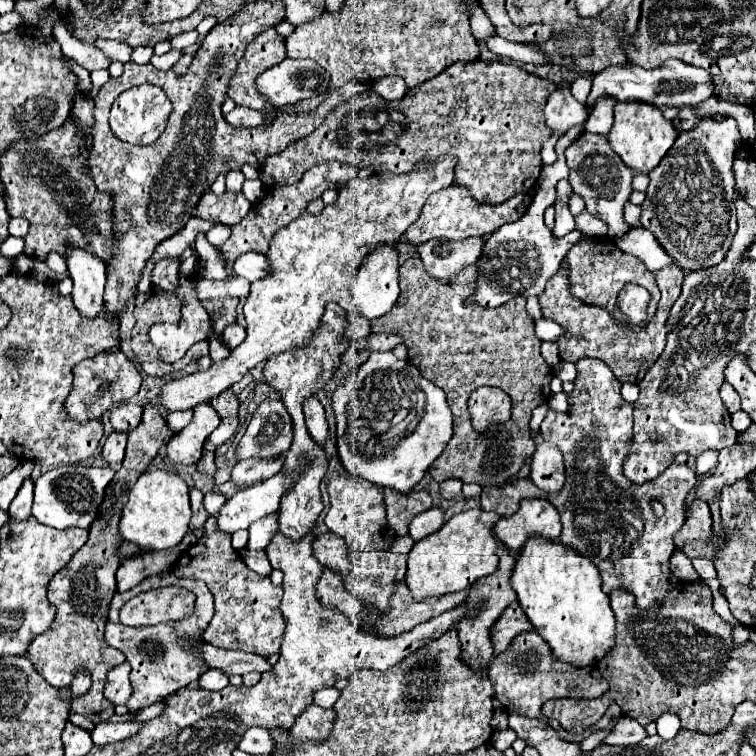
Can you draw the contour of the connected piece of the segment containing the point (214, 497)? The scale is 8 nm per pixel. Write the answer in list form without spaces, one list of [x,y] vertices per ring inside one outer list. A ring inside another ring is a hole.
[[[208,492],[208,494],[204,496],[204,508],[206,508],[206,512],[208,512],[210,516],[214,516],[216,510],[224,506],[224,502],[226,502],[226,498],[224,498],[222,494],[218,494],[218,492]]]

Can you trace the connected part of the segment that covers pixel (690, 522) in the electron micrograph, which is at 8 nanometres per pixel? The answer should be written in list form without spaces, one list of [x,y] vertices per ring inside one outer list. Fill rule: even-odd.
[[[692,502],[688,510],[686,524],[676,534],[676,550],[680,550],[690,540],[702,540],[708,546],[718,546],[718,536],[712,530],[712,516],[710,508],[704,502]]]

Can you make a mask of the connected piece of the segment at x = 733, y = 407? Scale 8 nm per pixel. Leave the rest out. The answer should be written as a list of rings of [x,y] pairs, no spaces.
[[[725,381],[721,385],[719,394],[730,414],[734,414],[734,412],[740,410],[740,396],[738,396],[738,392],[728,382]]]

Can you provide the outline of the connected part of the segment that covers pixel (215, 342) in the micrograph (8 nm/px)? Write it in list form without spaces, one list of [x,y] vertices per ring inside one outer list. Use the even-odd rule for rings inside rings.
[[[210,334],[208,342],[210,342],[210,358],[212,358],[212,362],[218,364],[220,360],[226,360],[230,348],[228,348],[226,344],[222,344],[222,342],[216,338],[216,334]]]

